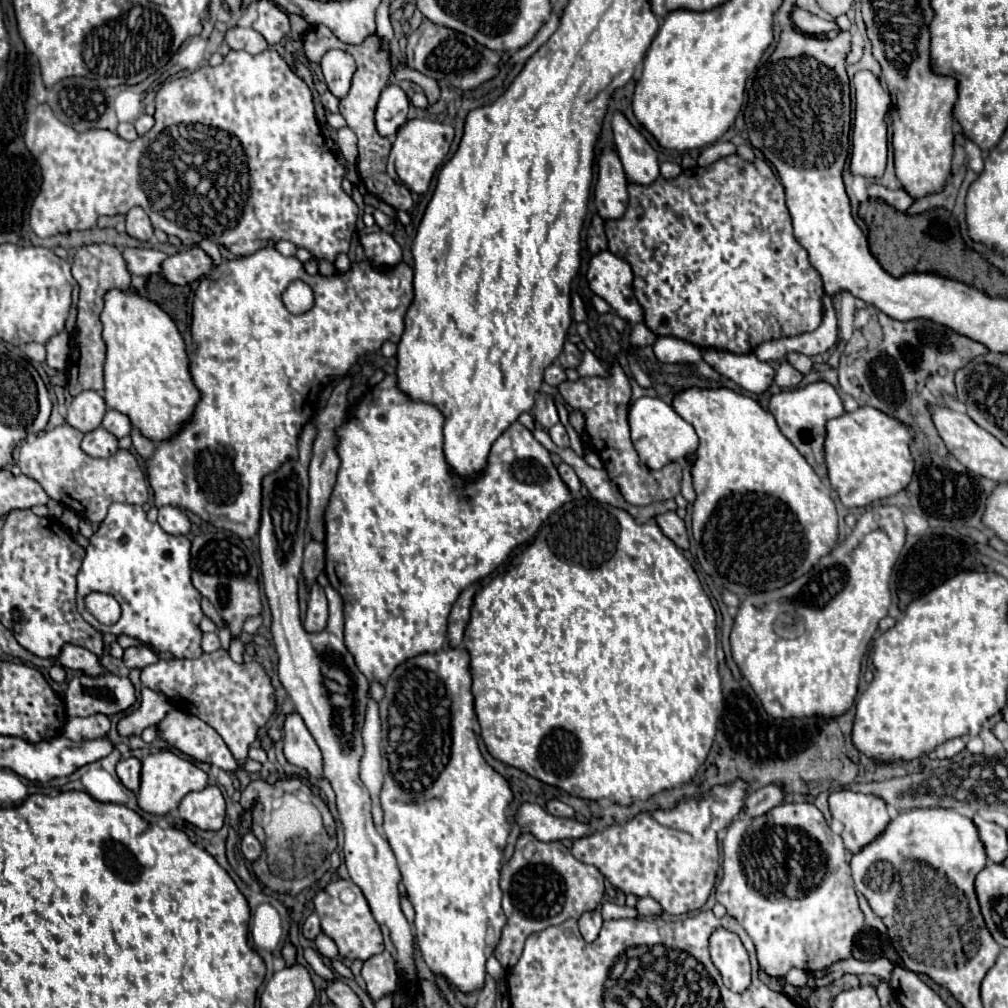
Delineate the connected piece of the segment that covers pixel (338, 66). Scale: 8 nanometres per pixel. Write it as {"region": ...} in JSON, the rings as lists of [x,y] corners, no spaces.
{"region":[[[329,50],[321,60],[321,70],[329,92],[335,98],[345,98],[355,74],[355,60],[343,50]]]}

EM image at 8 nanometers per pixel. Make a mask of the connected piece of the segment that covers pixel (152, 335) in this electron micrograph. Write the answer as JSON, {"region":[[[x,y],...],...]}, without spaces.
{"region":[[[109,290],[105,294],[105,308],[101,312],[103,340],[107,344],[105,358],[105,402],[109,408],[125,414],[131,426],[137,428],[151,442],[165,442],[179,434],[183,424],[193,416],[193,410],[201,398],[201,392],[193,384],[189,372],[189,358],[185,342],[175,326],[175,322],[151,300],[127,290]]]}

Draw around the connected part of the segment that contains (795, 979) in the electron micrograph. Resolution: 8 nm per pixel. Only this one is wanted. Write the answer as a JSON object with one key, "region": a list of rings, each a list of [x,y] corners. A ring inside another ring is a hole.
{"region":[[[793,968],[789,974],[787,974],[787,984],[795,986],[795,988],[805,988],[807,986],[807,972],[805,970],[799,970],[799,968]]]}

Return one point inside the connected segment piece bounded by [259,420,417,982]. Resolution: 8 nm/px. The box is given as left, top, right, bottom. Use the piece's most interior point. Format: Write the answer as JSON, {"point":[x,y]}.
{"point":[371,864]}

